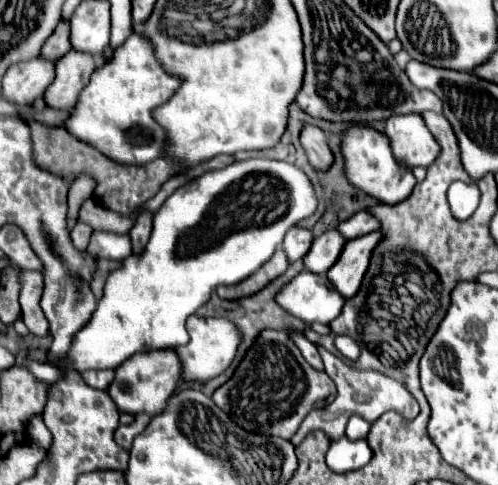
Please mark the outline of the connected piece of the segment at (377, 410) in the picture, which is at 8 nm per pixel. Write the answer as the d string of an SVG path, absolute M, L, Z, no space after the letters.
M316 346L316 348L320 352L322 360L324 360L326 374L338 386L338 396L336 396L336 400L332 404L328 404L324 408L318 408L318 410L312 410L304 418L302 426L292 436L292 444L294 446L298 446L306 438L306 434L314 432L314 430L322 430L332 441L341 438L345 434L345 426L348 418L354 416L354 414L366 418L366 422L370 422L370 424L374 420L378 420L384 412L390 412L390 410L398 412L406 420L414 420L418 416L418 402L412 398L410 392L406 392L406 388L400 382L396 382L396 380L392 380L392 378L388 378L388 376L384 376L380 372L362 372L362 370L348 368L340 358L336 358L328 350L324 350L320 346Z

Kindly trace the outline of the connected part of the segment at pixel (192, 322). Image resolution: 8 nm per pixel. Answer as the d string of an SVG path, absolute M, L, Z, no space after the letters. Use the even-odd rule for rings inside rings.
M194 314L190 316L190 320L186 320L186 330L190 334L190 342L186 346L172 348L182 362L182 382L206 382L224 372L232 364L236 346L240 344L240 332L232 322L224 318L206 320Z

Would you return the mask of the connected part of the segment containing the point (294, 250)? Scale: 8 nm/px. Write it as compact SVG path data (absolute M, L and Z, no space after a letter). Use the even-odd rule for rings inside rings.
M298 226L290 228L290 230L286 232L284 244L282 244L288 260L290 260L290 262L300 260L300 258L310 250L312 238L314 238L314 236L312 236L312 232L310 232L308 228L298 228Z

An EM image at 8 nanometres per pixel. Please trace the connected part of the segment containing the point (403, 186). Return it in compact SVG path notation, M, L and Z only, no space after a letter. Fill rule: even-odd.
M348 126L342 132L340 154L344 158L344 176L348 182L372 198L382 200L384 204L398 204L406 200L416 184L412 168L402 168L402 164L394 160L390 140L386 140L384 132L378 132L372 126Z

